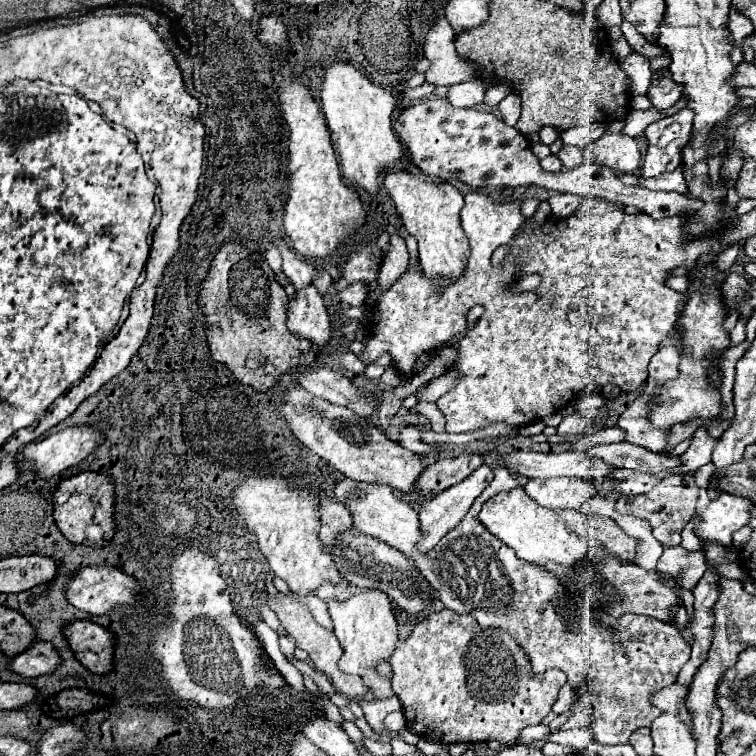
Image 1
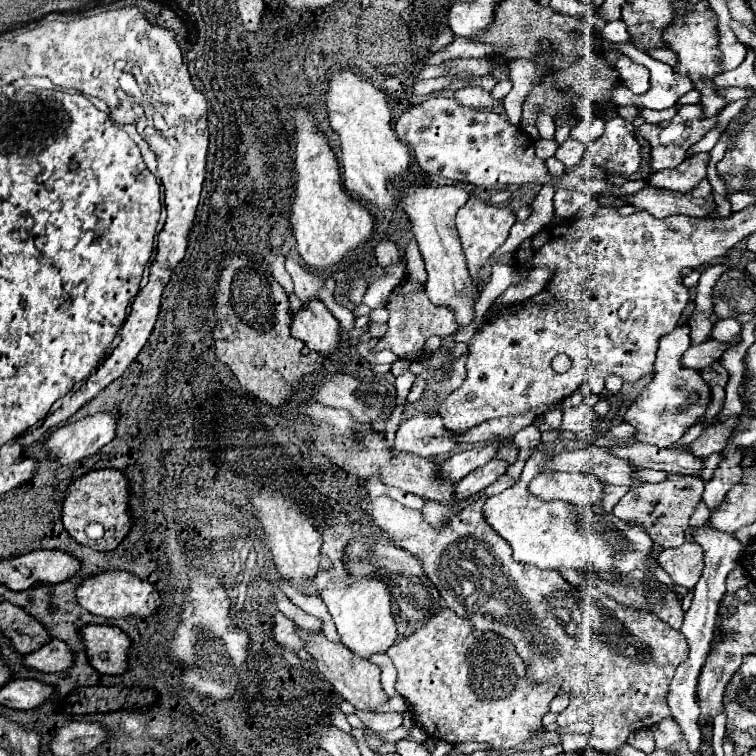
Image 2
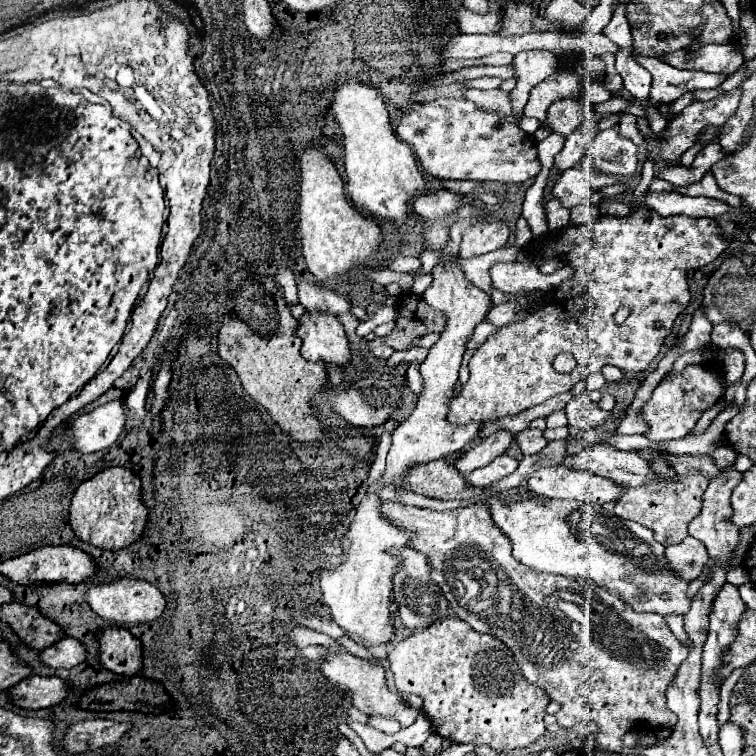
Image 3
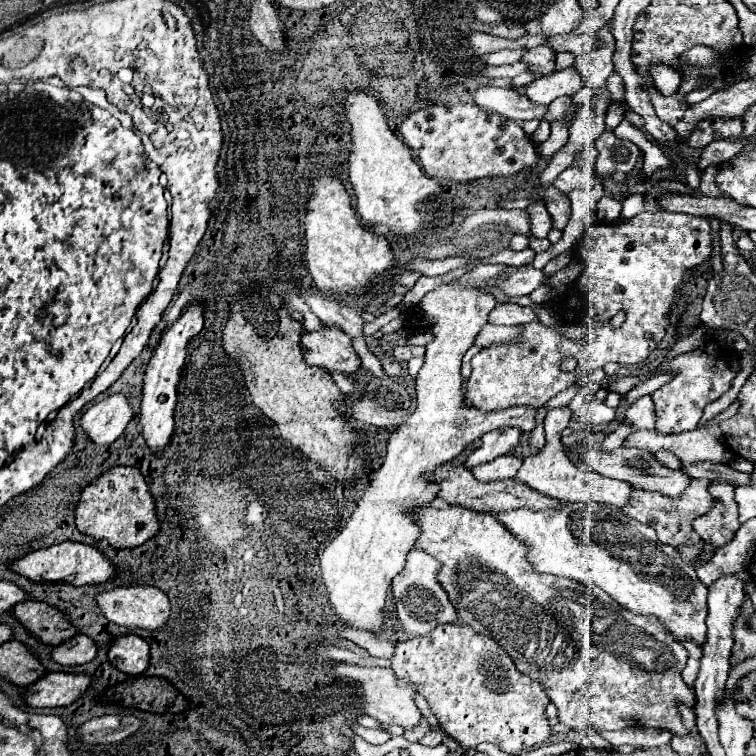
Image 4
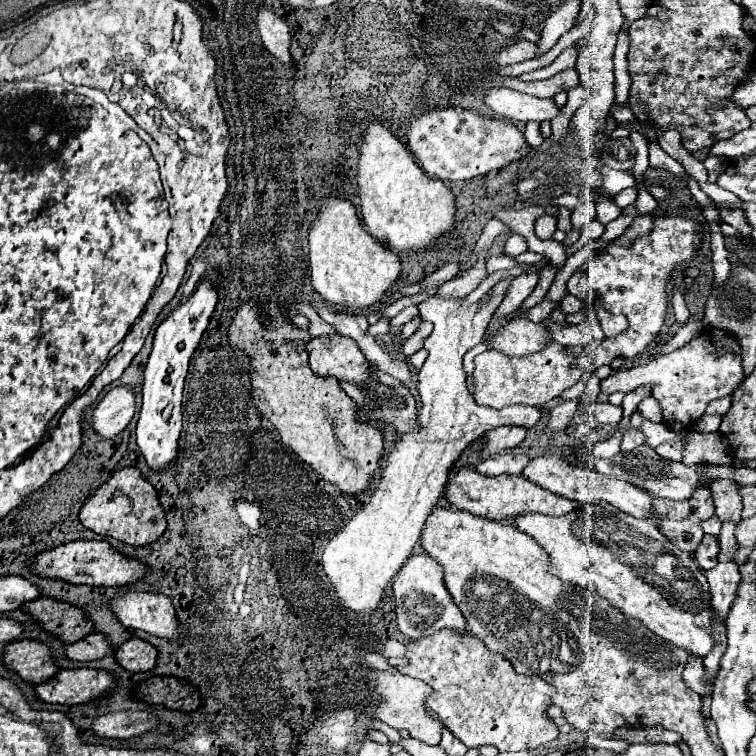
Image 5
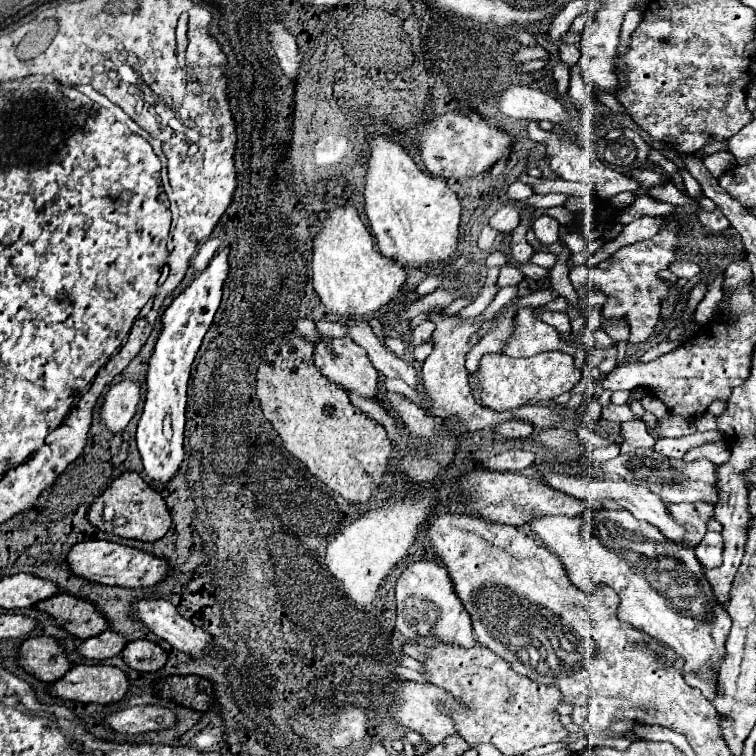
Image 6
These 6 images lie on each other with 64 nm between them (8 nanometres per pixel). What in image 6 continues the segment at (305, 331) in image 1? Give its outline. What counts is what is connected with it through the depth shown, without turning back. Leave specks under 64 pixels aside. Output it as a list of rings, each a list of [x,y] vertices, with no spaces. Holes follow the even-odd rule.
[[[324,338],[314,346],[314,366],[334,384],[344,386],[348,392],[358,392],[364,398],[376,398],[378,372],[368,360],[364,348],[352,342],[352,338]]]

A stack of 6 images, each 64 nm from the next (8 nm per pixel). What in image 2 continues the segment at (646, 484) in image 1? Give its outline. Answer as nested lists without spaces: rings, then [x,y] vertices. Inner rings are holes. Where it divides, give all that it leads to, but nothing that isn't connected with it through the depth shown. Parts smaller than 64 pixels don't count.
[[[642,469],[640,471],[638,470],[633,473],[633,476],[639,480],[640,484],[660,483],[664,481],[668,477],[668,475],[669,474],[666,474],[666,472],[656,471],[652,469]]]

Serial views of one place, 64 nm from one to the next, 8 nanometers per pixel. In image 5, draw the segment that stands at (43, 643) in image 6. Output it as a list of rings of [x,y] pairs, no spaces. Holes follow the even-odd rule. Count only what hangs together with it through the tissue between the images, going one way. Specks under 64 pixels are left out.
[[[14,640],[4,646],[2,654],[4,668],[18,674],[24,682],[42,684],[56,674],[56,664],[52,662],[46,644],[36,640]]]

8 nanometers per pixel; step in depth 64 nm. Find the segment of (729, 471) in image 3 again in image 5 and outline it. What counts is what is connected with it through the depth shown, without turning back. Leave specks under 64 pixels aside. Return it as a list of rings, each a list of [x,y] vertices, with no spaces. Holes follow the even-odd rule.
[[[710,516],[708,520],[704,520],[704,522],[702,522],[702,530],[704,530],[704,534],[712,534],[712,536],[716,536],[716,538],[718,538],[720,528],[722,528],[722,522],[720,522],[720,518],[718,518],[718,516]]]

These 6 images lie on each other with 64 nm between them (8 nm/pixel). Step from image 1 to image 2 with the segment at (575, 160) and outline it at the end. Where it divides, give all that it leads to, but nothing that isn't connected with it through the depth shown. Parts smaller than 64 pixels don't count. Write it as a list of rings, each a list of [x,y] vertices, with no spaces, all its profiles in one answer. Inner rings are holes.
[[[566,140],[558,150],[556,150],[556,158],[560,160],[560,162],[564,162],[564,166],[566,168],[574,168],[578,162],[580,162],[580,158],[582,158],[582,154],[584,154],[584,144],[580,144],[580,142],[576,142],[576,140]],[[572,156],[574,158],[578,158],[578,160],[572,160]]]

